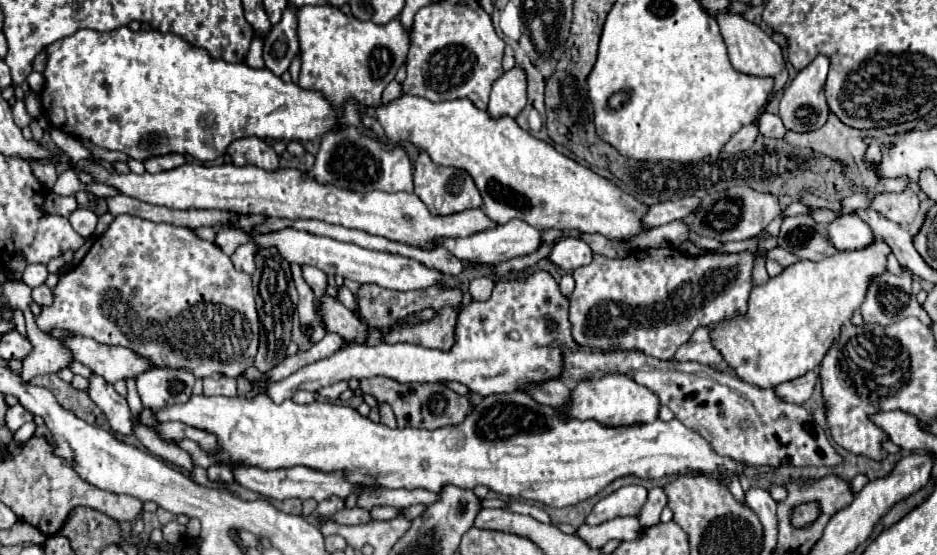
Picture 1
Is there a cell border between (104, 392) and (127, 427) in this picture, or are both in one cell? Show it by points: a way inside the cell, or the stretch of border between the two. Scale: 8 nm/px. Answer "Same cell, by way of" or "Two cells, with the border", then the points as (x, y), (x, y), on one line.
Same cell, by way of (108, 411)

